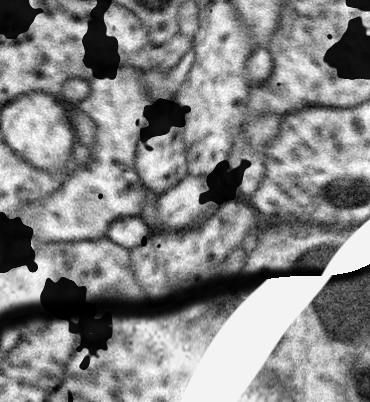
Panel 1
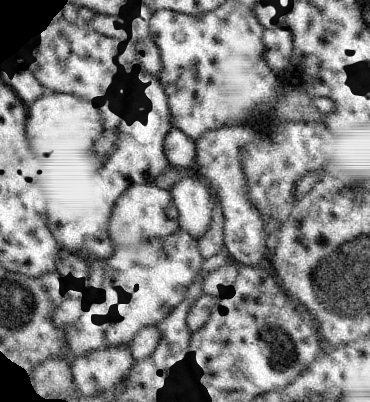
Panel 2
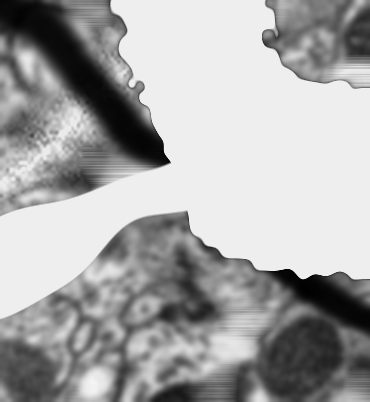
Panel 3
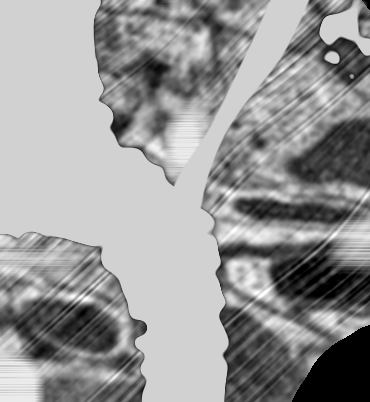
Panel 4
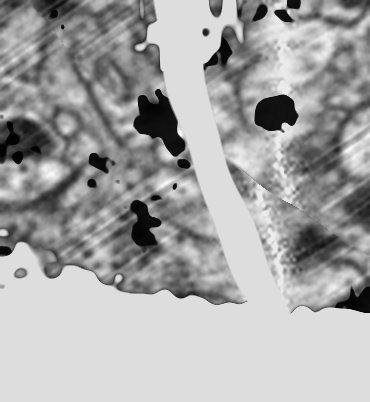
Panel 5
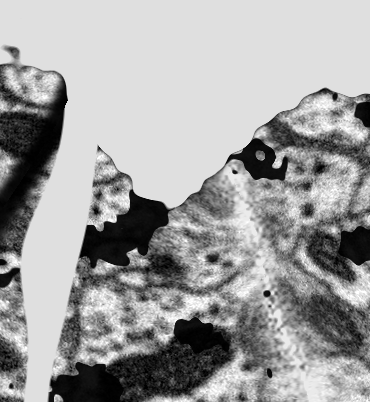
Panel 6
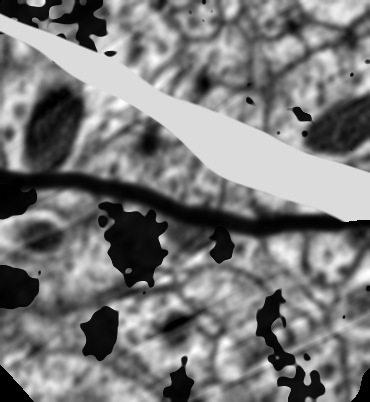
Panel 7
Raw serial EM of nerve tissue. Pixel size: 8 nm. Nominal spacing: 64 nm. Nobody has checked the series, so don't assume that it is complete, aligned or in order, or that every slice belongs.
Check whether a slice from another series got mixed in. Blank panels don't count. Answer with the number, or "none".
4

